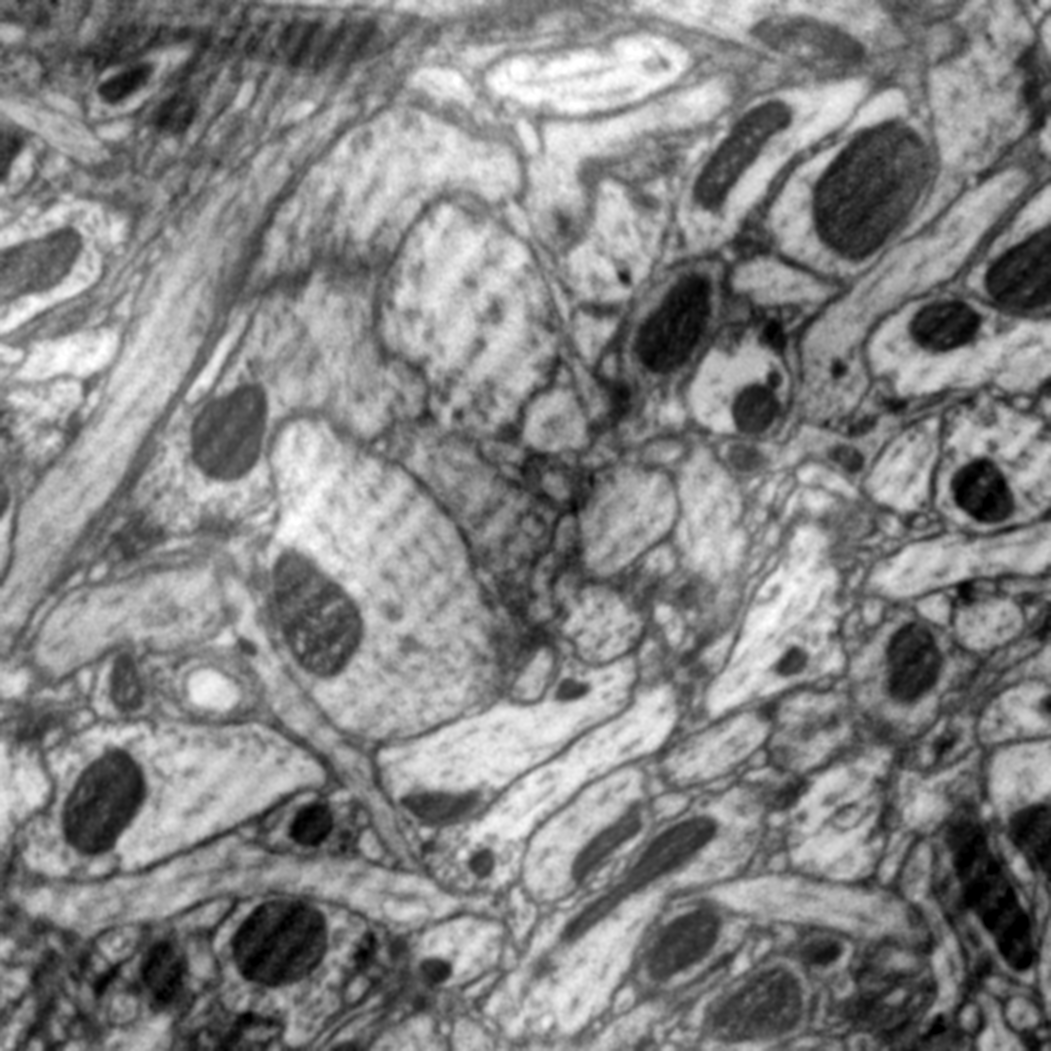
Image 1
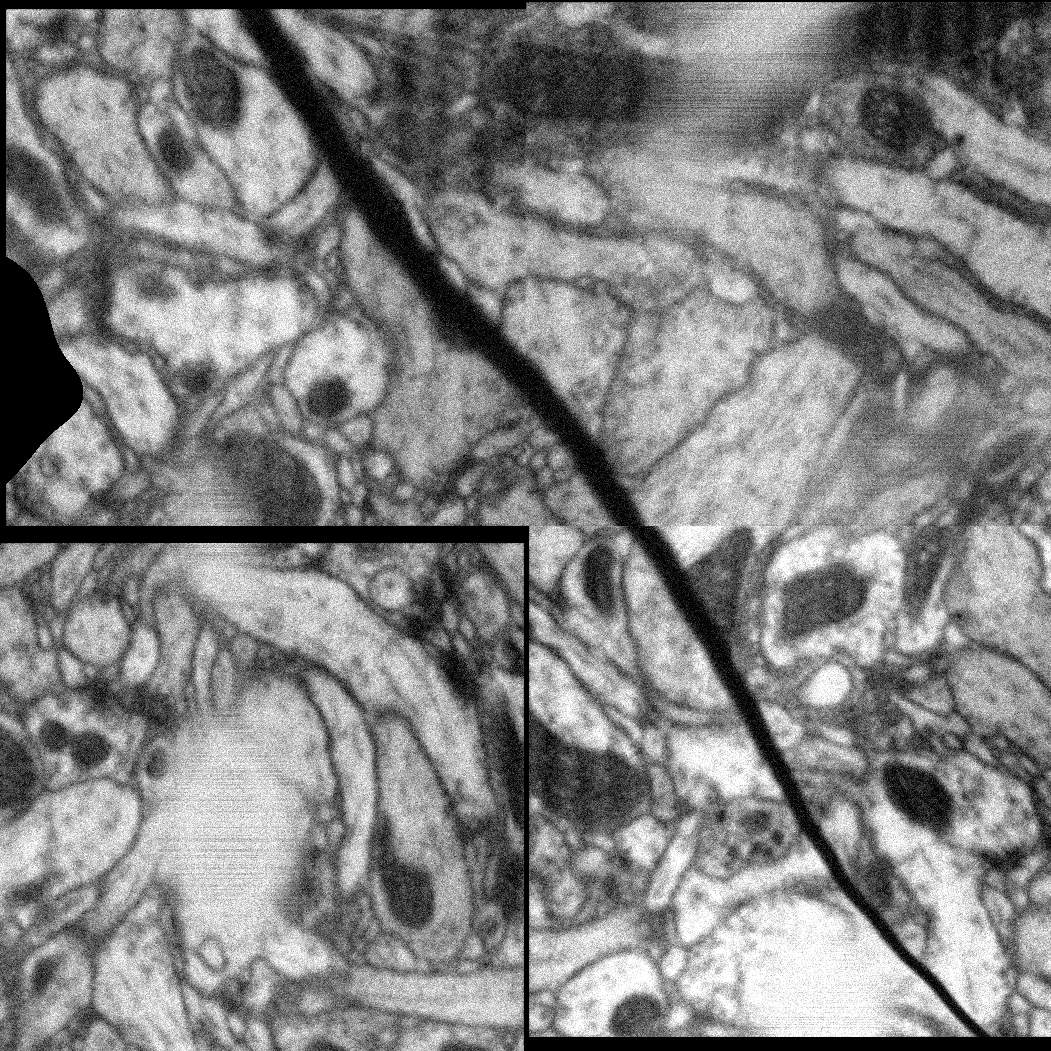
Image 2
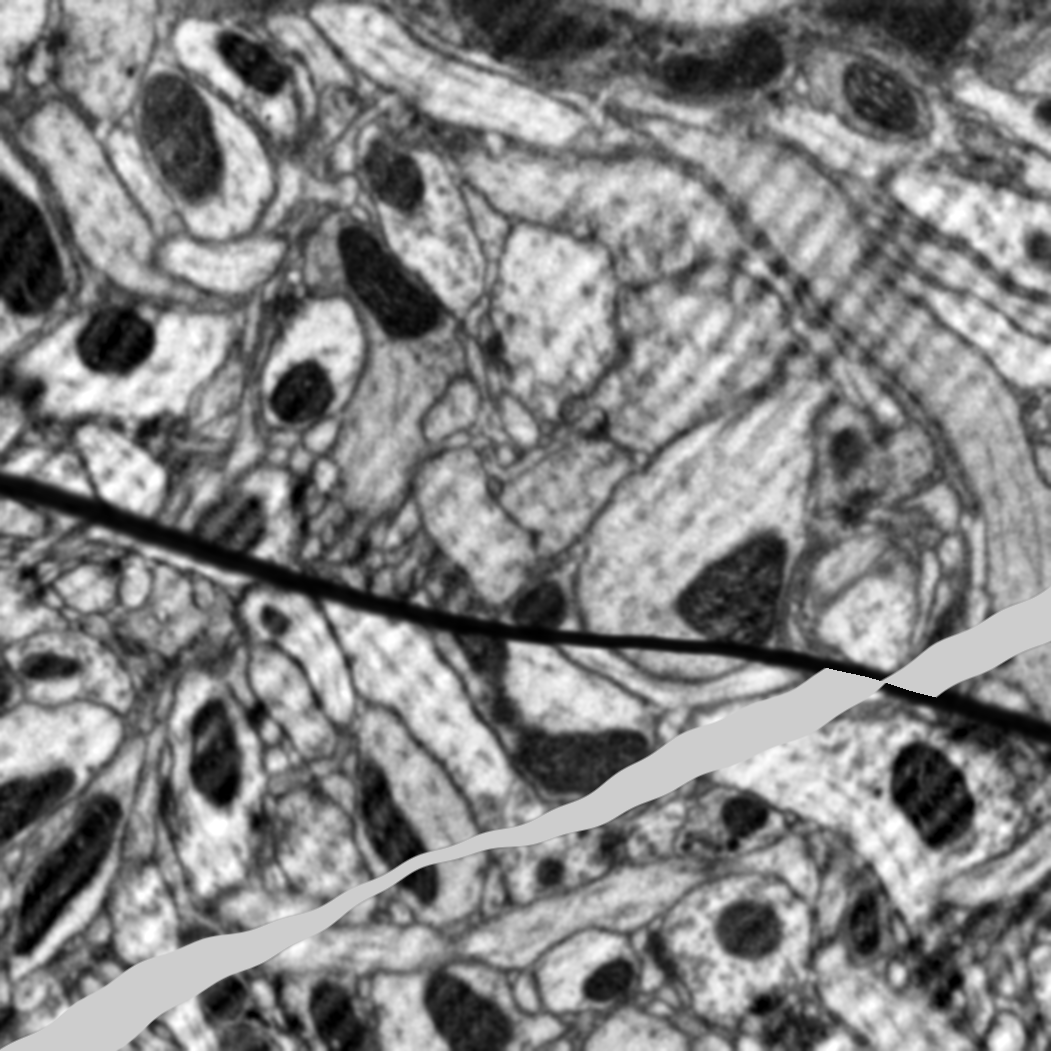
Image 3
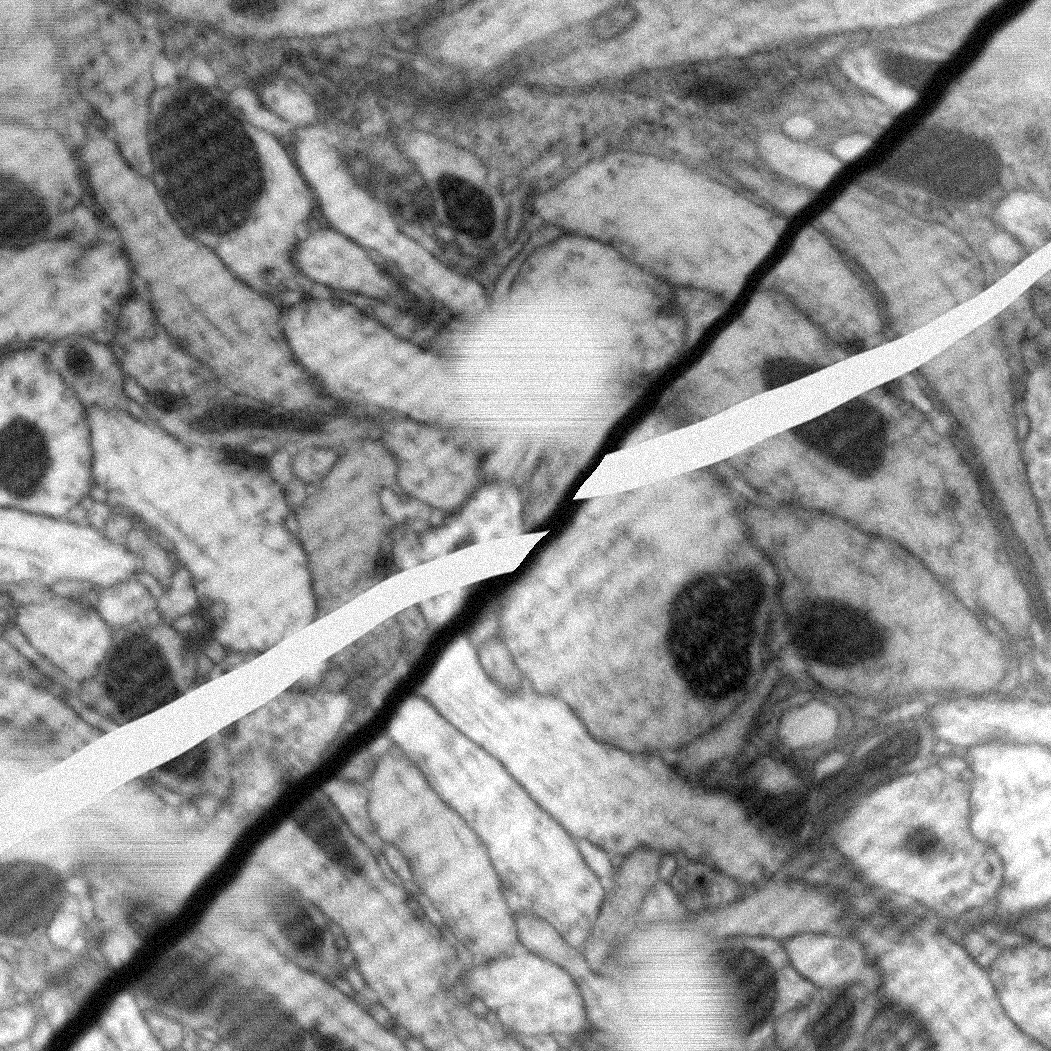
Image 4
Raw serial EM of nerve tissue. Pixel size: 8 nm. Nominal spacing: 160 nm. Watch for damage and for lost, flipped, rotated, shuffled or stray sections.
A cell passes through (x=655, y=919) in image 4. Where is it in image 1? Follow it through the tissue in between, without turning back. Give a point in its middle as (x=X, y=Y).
(x=368, y=845)

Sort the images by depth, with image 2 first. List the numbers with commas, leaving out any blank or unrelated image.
2, 3, 1, 4

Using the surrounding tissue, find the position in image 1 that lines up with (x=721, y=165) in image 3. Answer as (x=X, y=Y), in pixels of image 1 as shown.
(x=323, y=136)

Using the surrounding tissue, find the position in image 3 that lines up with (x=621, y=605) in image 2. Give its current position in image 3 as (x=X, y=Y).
(x=602, y=627)

